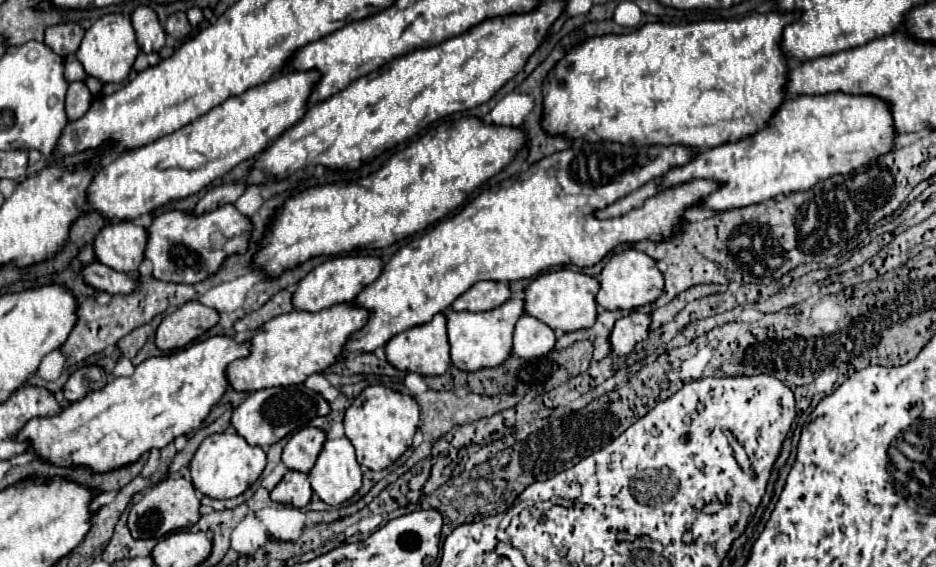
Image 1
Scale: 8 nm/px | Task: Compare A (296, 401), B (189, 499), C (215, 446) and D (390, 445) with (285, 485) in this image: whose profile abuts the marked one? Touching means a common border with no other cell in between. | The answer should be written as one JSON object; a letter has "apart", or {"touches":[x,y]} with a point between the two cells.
{"A":"apart","B":"apart","C":"apart","D":"apart"}

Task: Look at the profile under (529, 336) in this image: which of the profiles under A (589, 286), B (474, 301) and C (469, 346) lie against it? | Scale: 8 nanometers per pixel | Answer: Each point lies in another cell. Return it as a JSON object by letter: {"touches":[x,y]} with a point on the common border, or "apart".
{"A":{"touches":[541,321]},"B":"apart","C":{"touches":[513,333]}}

